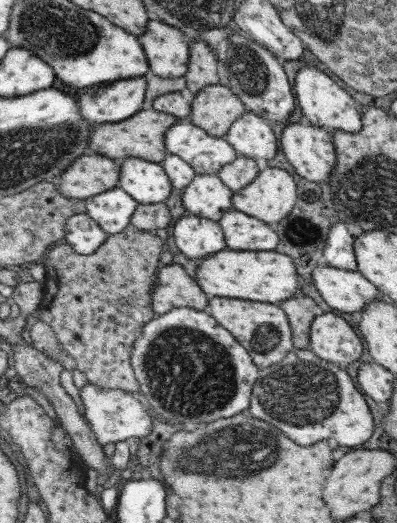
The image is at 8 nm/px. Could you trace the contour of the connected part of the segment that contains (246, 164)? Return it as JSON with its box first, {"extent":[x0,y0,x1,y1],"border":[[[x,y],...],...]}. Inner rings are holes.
{"extent":[216,154,261,193],"border":[[[238,154],[232,162],[222,166],[216,175],[226,189],[236,193],[250,184],[260,169],[261,164],[258,160]]]}

